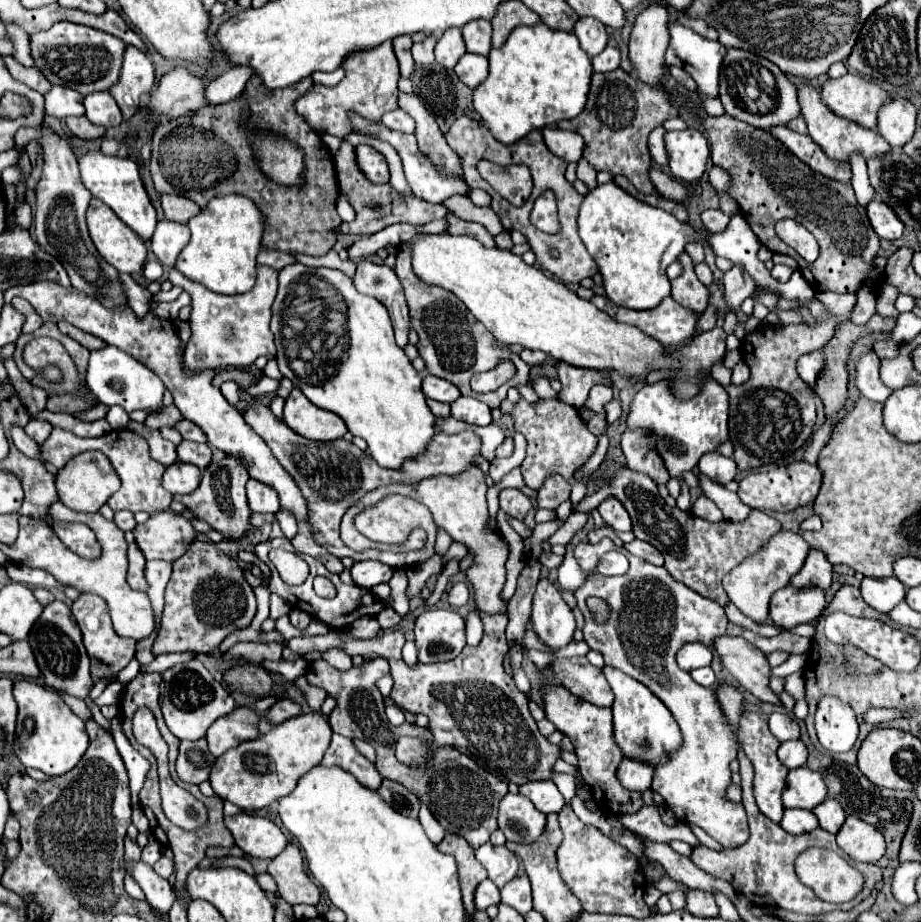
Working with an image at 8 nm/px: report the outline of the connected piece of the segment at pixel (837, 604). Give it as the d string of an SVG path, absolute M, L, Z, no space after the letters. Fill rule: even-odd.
M844 585L838 589L838 593L834 595L834 599L830 601L830 605L822 611L822 617L828 617L828 613L834 611L842 611L848 615L860 615L860 617L878 617L878 619L888 618L886 614L879 613L876 609L872 609L860 595L860 591L852 585Z

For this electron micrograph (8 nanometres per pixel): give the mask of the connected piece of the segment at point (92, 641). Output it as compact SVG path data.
M80 595L72 603L72 615L76 617L76 621L82 629L84 647L92 661L92 681L98 683L102 679L114 679L132 659L132 639L118 637L118 633L114 633L108 607L106 607L104 599L100 599L98 595Z

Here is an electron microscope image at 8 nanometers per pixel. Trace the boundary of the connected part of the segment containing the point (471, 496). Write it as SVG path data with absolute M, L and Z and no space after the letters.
M480 467L468 469L466 473L462 473L462 477L430 477L430 479L422 479L418 485L388 485L388 489L392 489L392 493L408 495L408 497L424 503L432 511L434 523L438 527L446 529L454 541L468 545L468 549L474 553L474 563L466 571L466 575L474 587L478 607L488 613L504 611L506 605L500 601L500 591L506 581L504 563L508 557L508 545L500 535L486 531L488 485L486 485L482 469Z

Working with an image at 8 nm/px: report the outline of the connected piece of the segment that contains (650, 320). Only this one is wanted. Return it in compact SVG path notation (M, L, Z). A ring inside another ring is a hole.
M594 295L594 297L592 297L592 303L594 303L600 311L608 313L610 317L616 317L616 319L622 321L622 323L640 327L646 335L658 339L666 349L672 349L672 347L682 345L684 341L688 341L688 339L692 337L692 333L694 333L694 329L696 329L696 319L698 319L696 313L694 313L692 309L686 309L684 305L678 305L678 301L674 301L672 297L666 297L666 299L662 301L662 305L656 305L654 309L646 309L646 311L634 311L634 309L626 309L626 307L616 307L606 295Z

